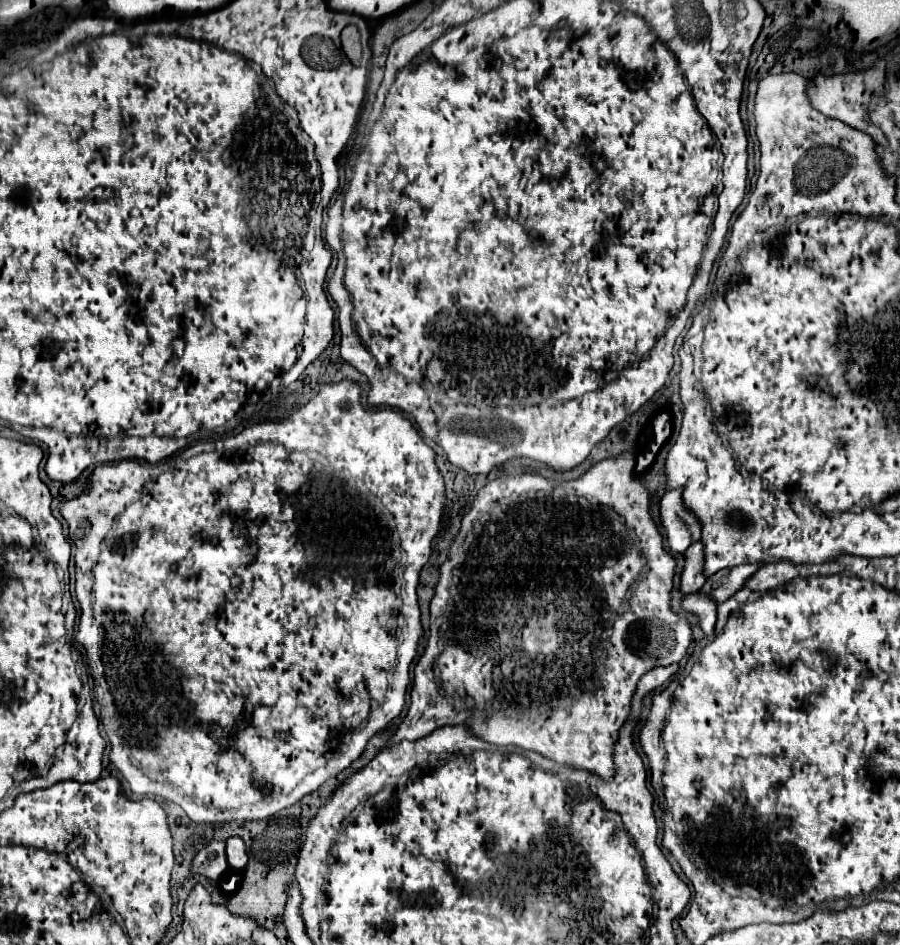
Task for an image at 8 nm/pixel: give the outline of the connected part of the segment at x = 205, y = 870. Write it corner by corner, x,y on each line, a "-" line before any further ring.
213,841
201,851
197,851
191,863
191,875
199,875
205,877
209,883
215,883
227,869
227,857
223,853
223,845
225,845
223,841

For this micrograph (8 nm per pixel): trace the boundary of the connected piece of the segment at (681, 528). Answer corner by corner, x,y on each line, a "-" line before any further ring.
665,493
659,503
659,517
673,553
683,553
691,543
699,541
701,525
695,515
687,513
679,503
679,493

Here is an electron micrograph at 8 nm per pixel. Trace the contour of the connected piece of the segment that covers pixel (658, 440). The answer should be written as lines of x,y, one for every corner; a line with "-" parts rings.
668,409
660,410
652,422
653,441
647,444
647,449
655,455
669,440
672,434
672,417

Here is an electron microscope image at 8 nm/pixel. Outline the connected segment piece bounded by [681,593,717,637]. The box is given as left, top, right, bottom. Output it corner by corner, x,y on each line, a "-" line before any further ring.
693,593
693,595
685,597
683,603
681,603
683,611
693,613
693,615
699,617
699,627
703,629
705,637
713,635
713,627
715,627
715,621
717,621
715,607
717,605
713,601
707,601
707,597
699,597
699,593

